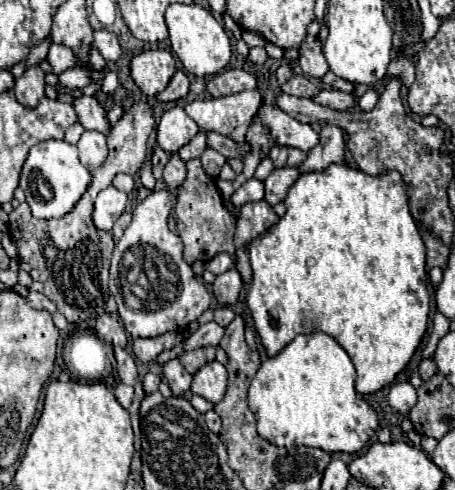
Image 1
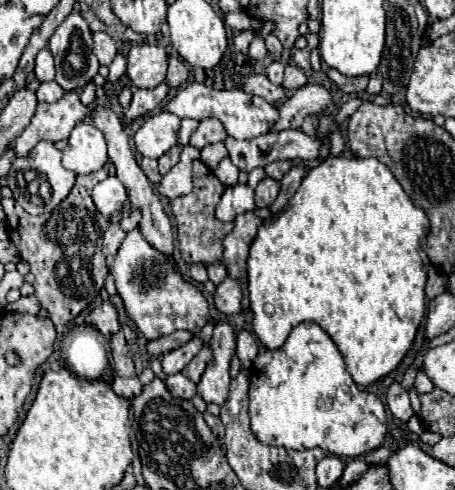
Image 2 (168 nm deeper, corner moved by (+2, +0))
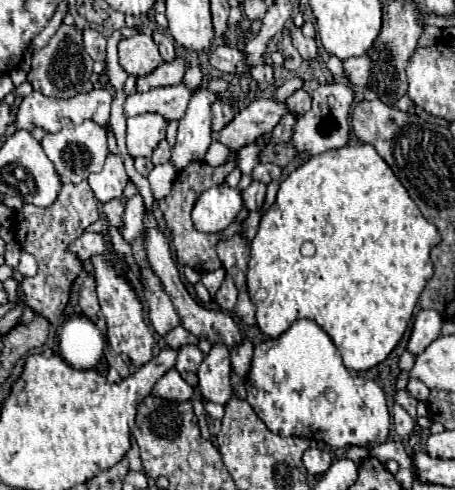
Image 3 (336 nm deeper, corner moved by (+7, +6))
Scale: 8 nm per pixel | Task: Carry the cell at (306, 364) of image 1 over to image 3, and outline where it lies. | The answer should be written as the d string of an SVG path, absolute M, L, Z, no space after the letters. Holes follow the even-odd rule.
M297 320L281 336L259 344L245 386L247 402L273 434L323 440L331 448L369 448L387 440L391 416L383 390L349 372L331 338L313 320Z

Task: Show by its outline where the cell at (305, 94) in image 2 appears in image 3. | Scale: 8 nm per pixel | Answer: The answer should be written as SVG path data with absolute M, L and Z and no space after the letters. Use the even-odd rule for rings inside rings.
M271 98L253 100L245 106L223 130L213 132L213 138L225 144L229 150L239 150L257 140L257 136L273 130L273 126L287 114L283 102L273 102Z

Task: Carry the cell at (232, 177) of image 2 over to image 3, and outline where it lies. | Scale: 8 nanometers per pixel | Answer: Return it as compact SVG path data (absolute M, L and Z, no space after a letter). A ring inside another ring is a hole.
M213 142L205 154L205 162L209 166L221 166L229 158L229 148L223 146L221 142Z

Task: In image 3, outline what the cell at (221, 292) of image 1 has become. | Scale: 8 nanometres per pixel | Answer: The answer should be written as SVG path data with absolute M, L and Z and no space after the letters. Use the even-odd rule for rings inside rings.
M227 276L227 278L223 280L223 284L221 284L221 288L219 288L217 296L215 296L215 302L217 302L223 310L233 310L235 302L237 302L237 288L235 288L231 276Z

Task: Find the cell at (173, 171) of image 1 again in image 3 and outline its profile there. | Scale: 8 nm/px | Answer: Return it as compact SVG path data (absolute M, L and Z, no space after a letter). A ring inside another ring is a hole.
M161 140L159 146L155 148L151 160L153 160L155 164L165 164L165 162L169 162L169 158L171 158L171 146L167 144L167 140Z

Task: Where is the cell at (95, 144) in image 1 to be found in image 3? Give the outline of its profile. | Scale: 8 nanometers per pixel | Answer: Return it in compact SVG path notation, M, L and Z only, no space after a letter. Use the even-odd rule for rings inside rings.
M61 118L61 130L55 134L45 134L41 140L41 148L47 154L47 158L53 162L55 172L59 174L61 182L79 184L87 180L89 174L101 172L101 166L107 156L107 140L105 140L105 128L85 120L83 124L73 124L69 118Z

